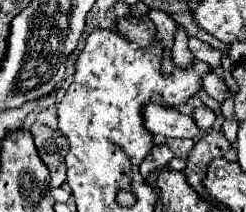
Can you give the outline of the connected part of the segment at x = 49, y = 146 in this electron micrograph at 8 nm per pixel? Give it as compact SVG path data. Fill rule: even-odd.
M51 105L41 111L31 125L31 133L35 139L35 147L39 151L41 161L47 165L51 173L51 187L59 187L65 183L65 155L69 151L69 141L61 135L57 127L57 107Z

